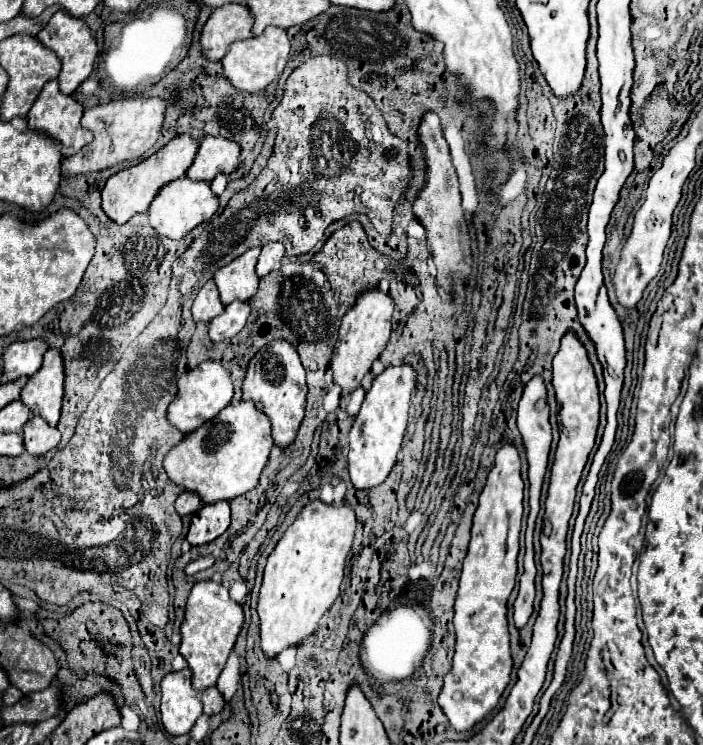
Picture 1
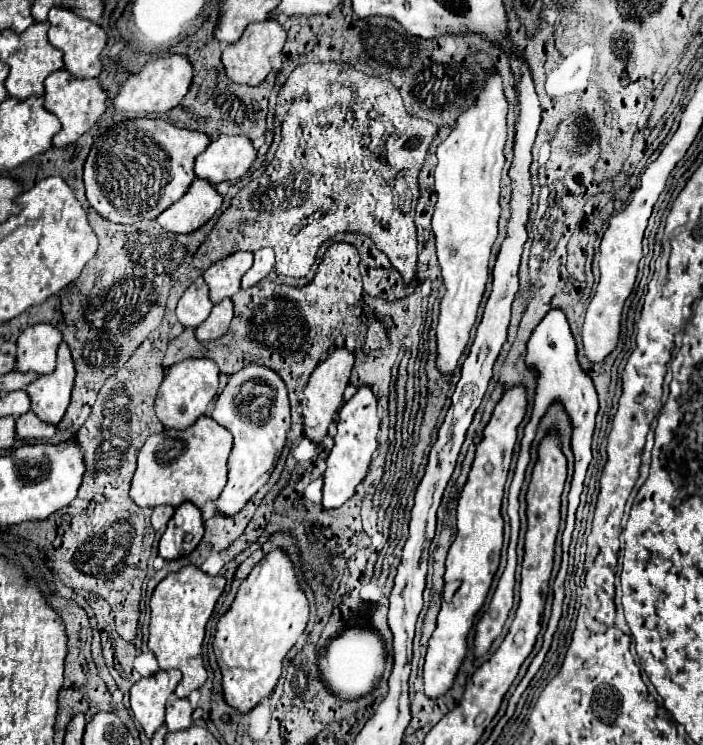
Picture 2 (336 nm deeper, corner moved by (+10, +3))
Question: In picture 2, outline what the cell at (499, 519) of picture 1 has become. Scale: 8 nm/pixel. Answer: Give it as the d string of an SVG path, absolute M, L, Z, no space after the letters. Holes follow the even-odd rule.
M514 385L512 389L504 391L502 399L494 407L488 425L484 427L484 439L476 447L476 459L472 463L472 471L458 499L458 535L446 557L444 581L450 583L460 579L462 585L450 601L442 599L436 629L428 641L428 653L424 661L424 687L426 695L432 699L446 693L454 683L458 667L462 665L462 659L466 655L466 635L474 623L476 613L486 601L494 573L500 563L502 525L504 525L500 505L508 467L512 461L512 451L516 445L518 425L522 423L524 415L526 415L526 389L524 385Z

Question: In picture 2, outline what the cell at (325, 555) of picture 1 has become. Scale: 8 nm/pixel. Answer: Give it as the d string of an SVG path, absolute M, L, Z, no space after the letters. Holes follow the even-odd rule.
M282 549L262 557L252 573L238 587L236 599L220 617L214 635L214 655L222 673L224 701L238 713L250 713L258 703L272 695L282 659L304 633L308 623L308 599L300 591L296 567Z

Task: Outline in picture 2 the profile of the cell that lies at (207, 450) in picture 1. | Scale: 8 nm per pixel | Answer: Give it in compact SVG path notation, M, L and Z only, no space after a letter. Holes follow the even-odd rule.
M210 417L198 419L186 431L164 429L162 433L148 437L138 453L136 471L130 483L132 501L138 507L150 509L158 505L178 507L180 503L190 501L202 509L206 501L218 499L222 487L226 485L226 463L230 447L230 431L218 423L212 423Z

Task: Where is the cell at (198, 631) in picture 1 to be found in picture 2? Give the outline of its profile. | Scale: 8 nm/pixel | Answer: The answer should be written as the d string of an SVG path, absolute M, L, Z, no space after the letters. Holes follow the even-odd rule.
M186 565L176 573L170 573L164 581L158 583L150 599L150 637L148 649L158 659L158 665L164 669L180 669L182 679L174 689L176 697L188 697L194 689L200 689L206 681L206 669L202 663L202 639L208 617L214 611L214 605L226 585L222 575L210 577L194 565Z

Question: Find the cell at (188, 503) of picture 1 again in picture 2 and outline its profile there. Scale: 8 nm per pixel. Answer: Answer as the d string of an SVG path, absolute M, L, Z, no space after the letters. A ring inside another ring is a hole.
M166 505L154 507L154 511L152 511L152 527L154 527L154 531L162 533L166 529L166 523L170 521L172 515L174 515L172 507L166 507Z

